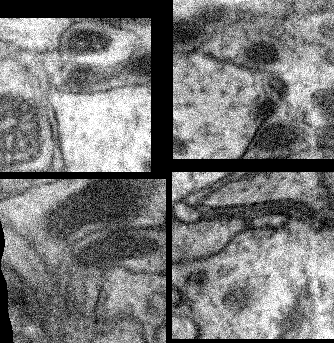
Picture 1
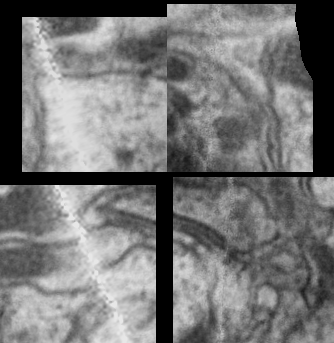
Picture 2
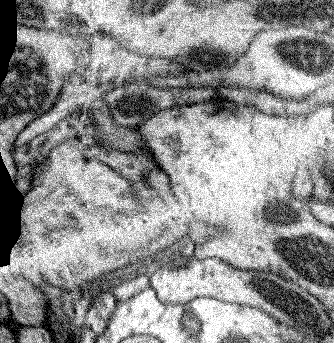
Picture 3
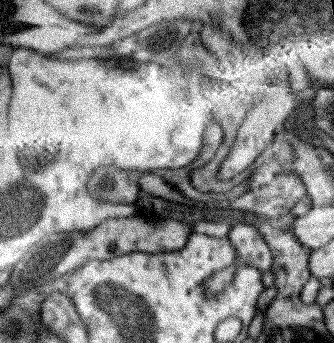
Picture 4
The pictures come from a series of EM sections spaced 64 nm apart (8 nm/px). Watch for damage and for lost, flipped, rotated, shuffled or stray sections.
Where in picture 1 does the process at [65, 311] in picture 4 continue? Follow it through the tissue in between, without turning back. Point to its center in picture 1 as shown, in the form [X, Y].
[86, 282]

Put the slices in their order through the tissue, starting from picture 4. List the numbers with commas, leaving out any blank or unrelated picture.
4, 3, 2, 1

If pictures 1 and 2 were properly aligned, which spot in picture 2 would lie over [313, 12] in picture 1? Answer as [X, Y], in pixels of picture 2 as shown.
[230, 32]

